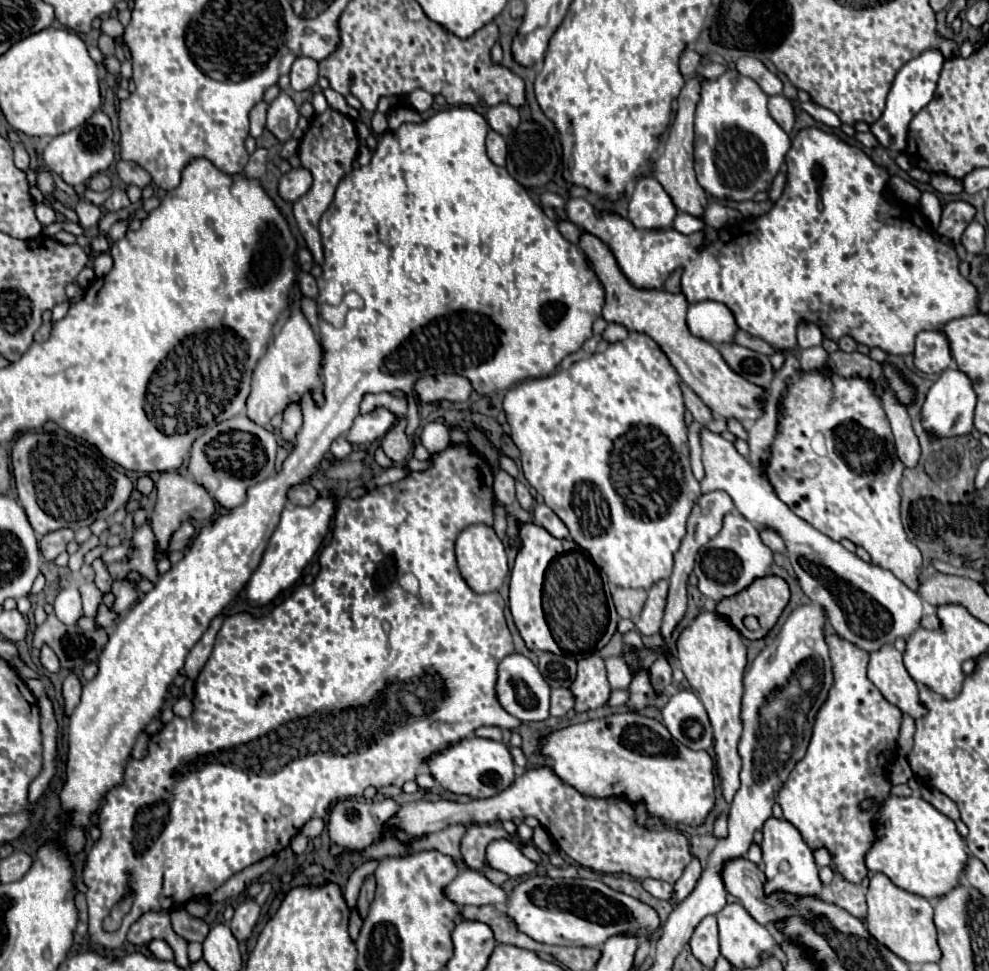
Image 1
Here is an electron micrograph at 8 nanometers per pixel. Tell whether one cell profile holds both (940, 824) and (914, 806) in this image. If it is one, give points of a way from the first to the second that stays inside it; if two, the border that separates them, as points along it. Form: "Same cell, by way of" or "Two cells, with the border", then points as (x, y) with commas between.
Same cell, by way of (927, 821)

